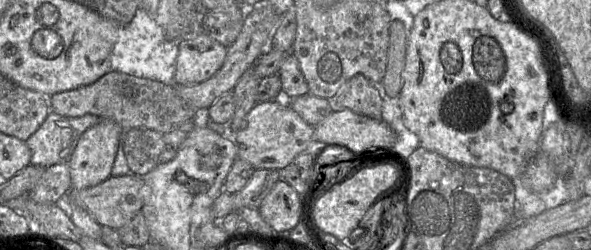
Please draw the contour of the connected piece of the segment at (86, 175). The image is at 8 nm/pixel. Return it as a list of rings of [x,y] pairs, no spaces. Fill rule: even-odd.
[[[103,118],[81,135],[68,162],[71,189],[93,187],[111,176],[123,132],[117,122]]]

